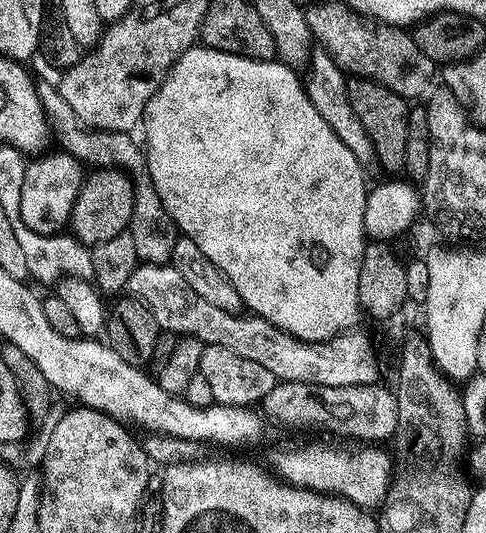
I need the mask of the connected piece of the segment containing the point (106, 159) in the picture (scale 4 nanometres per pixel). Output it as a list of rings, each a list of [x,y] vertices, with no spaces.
[[[56,83],[41,84],[41,105],[45,107],[45,115],[49,117],[52,135],[55,137],[62,149],[68,152],[76,160],[99,168],[119,168],[130,180],[133,181],[133,193],[135,194],[135,206],[131,214],[131,222],[128,232],[135,238],[135,250],[138,261],[147,264],[168,265],[173,258],[173,247],[177,242],[179,229],[173,223],[172,218],[167,214],[167,210],[161,204],[159,194],[151,182],[149,173],[149,163],[145,157],[145,149],[140,143],[132,140],[133,136],[128,132],[97,132],[77,120],[75,110],[67,106],[63,98],[60,87]]]

